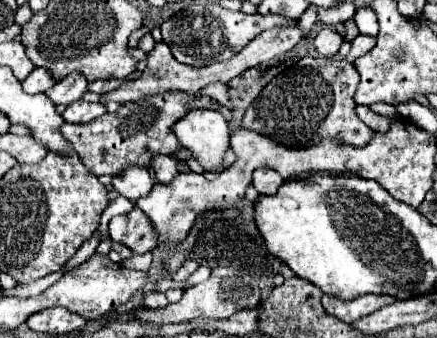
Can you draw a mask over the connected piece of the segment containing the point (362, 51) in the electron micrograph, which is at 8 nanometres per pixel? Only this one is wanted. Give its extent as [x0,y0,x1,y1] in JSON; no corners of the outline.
[346,35,376,63]

